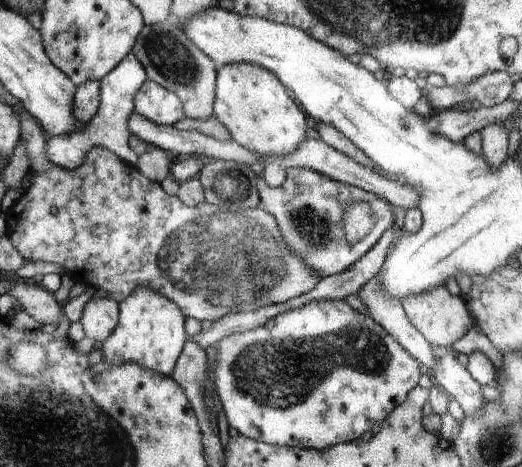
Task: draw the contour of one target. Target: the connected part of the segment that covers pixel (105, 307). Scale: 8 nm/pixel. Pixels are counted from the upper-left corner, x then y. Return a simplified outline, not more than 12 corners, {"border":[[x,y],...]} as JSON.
{"border":[[112,298],[85,301],[80,323],[104,343],[118,325]]}

